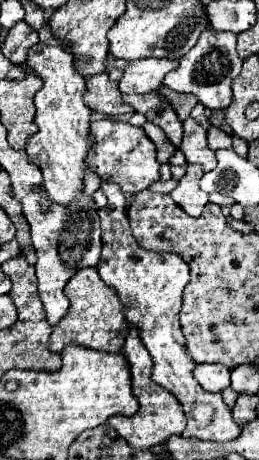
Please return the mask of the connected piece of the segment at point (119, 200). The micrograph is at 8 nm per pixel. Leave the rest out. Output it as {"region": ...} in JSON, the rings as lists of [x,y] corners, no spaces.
{"region":[[[102,182],[100,186],[108,198],[108,206],[100,210],[102,222],[102,256],[98,262],[100,278],[116,288],[118,294],[132,294],[132,302],[128,304],[126,318],[130,324],[138,328],[140,340],[144,342],[146,350],[152,356],[152,380],[166,390],[170,390],[180,404],[184,406],[184,414],[188,418],[188,426],[182,432],[182,438],[198,438],[198,440],[214,440],[214,442],[228,442],[240,436],[242,428],[232,420],[230,408],[222,400],[220,394],[206,392],[194,378],[192,370],[196,362],[186,352],[186,342],[180,330],[178,312],[182,306],[182,290],[190,282],[188,264],[174,252],[154,252],[142,248],[132,232],[126,218],[126,196],[116,184]]]}

